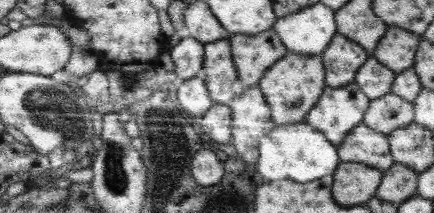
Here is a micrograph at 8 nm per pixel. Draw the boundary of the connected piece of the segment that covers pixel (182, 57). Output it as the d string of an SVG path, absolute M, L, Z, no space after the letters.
M182 34L179 43L169 48L169 53L174 63L177 79L174 84L179 86L183 81L195 79L203 68L204 42L196 37Z

